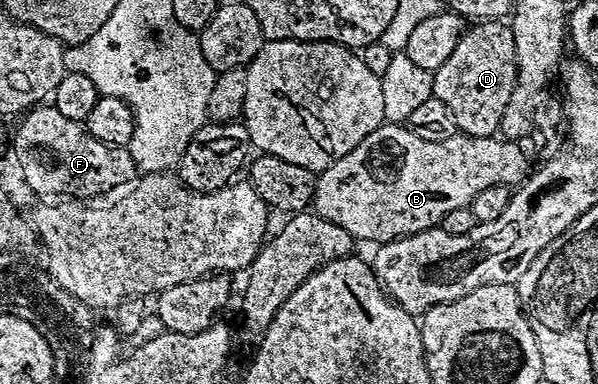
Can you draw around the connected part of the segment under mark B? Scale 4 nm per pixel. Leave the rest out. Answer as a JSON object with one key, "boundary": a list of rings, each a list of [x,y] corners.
{"boundary":[[[386,122],[367,134],[367,138],[363,138],[355,150],[343,154],[343,158],[320,172],[311,208],[313,212],[347,230],[354,241],[373,240],[374,245],[386,244],[395,238],[438,227],[447,210],[470,207],[475,194],[479,194],[479,190],[487,190],[487,186],[520,185],[530,171],[529,160],[521,146],[497,134],[489,137],[456,134],[446,141],[431,142],[416,137],[408,126]]]}

